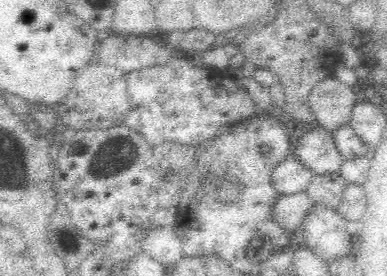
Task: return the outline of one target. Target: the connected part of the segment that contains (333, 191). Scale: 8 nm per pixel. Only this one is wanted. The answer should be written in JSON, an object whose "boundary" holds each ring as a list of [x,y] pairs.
{"boundary":[[[339,173],[314,174],[305,192],[311,195],[320,205],[336,209],[340,205],[348,187],[348,179],[342,179]]]}

